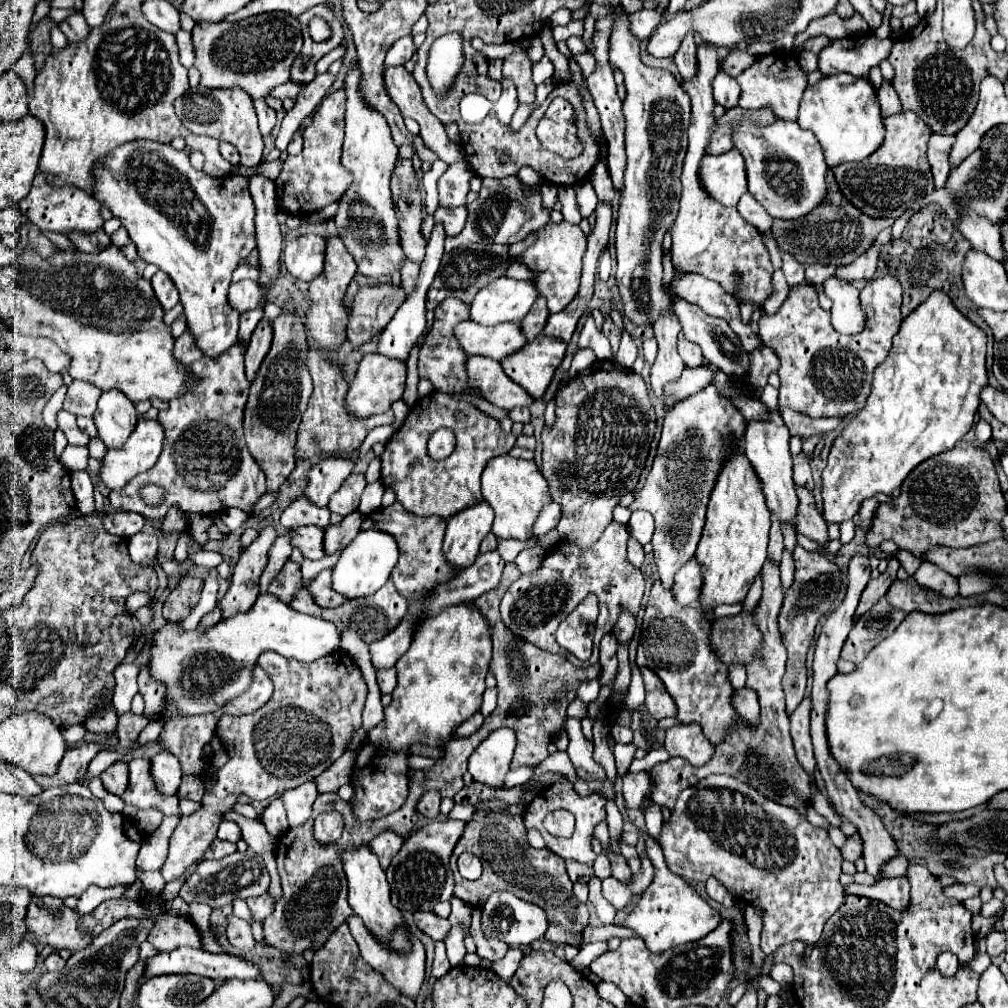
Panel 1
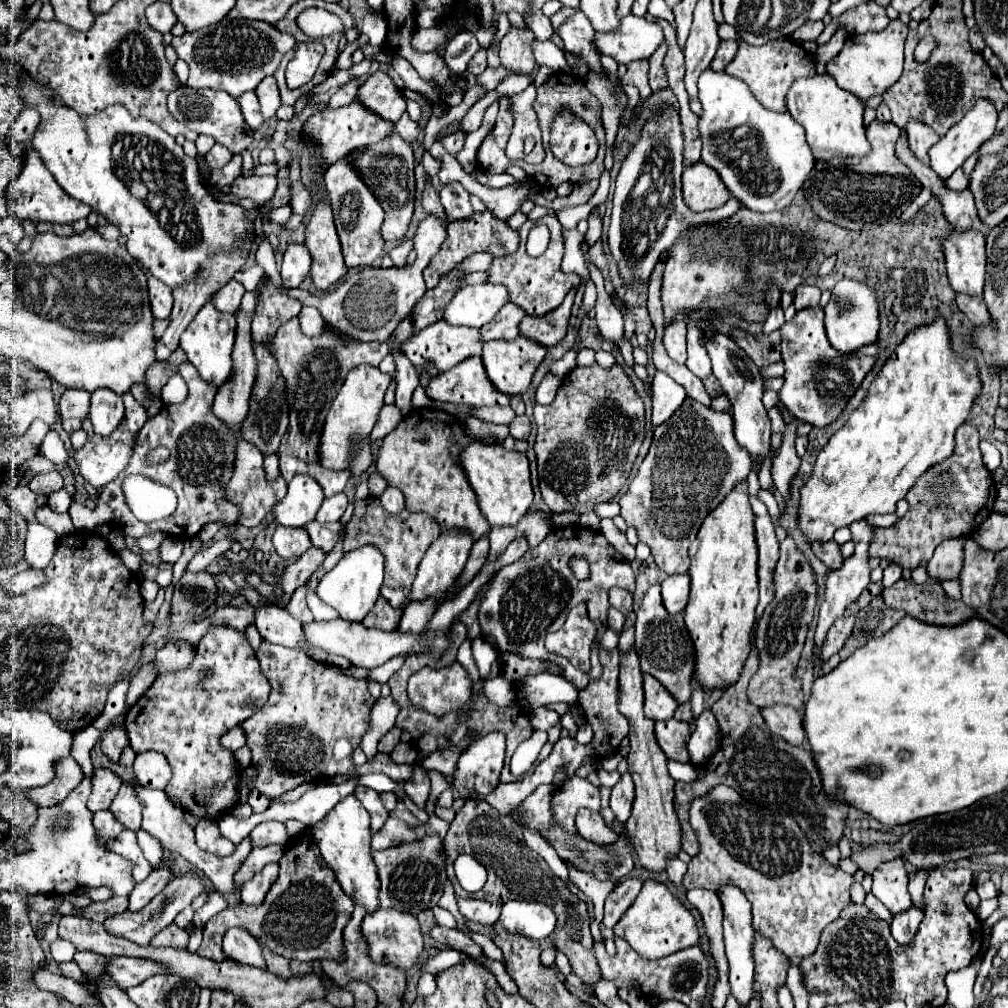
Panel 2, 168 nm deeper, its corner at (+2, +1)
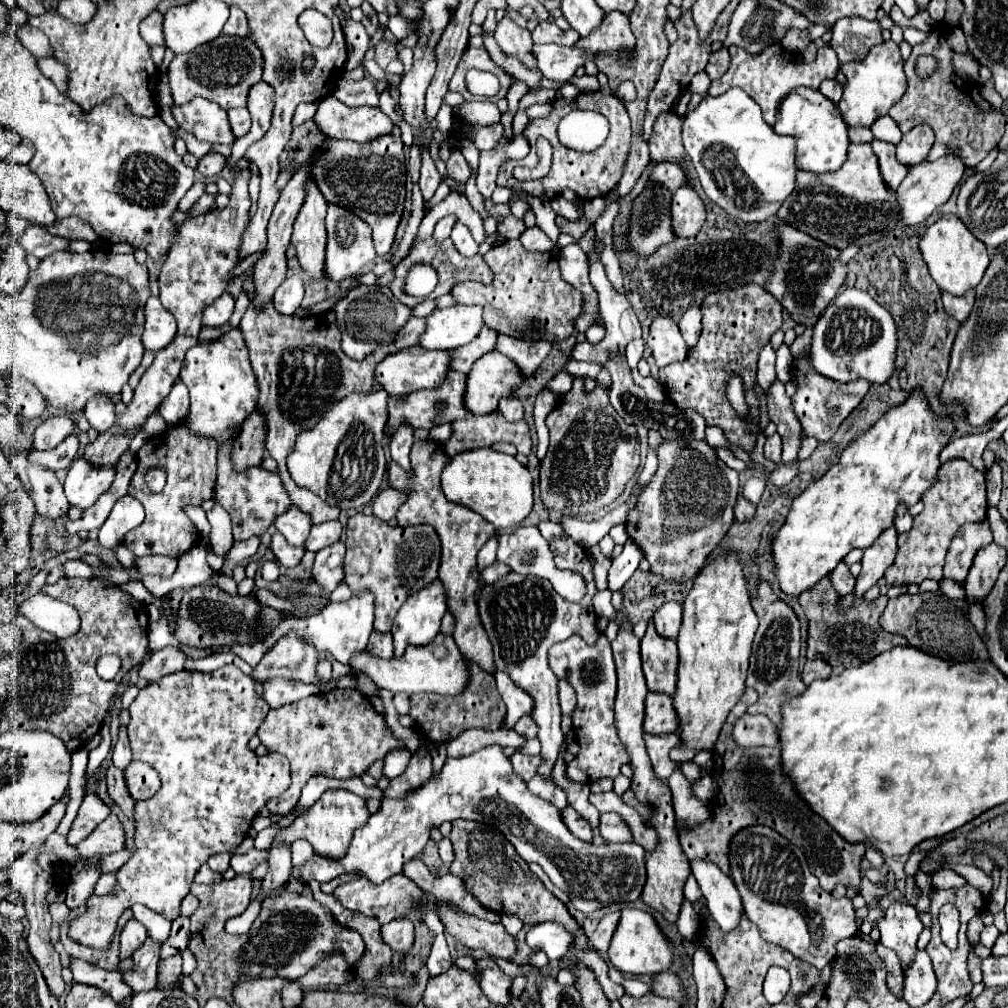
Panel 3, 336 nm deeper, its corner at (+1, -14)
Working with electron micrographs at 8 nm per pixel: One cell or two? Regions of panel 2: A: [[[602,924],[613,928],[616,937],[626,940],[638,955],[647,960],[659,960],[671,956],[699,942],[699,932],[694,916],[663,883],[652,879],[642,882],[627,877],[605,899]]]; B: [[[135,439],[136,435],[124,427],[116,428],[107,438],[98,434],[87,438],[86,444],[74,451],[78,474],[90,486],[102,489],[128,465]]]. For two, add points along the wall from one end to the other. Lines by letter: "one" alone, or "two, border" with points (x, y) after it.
A: two, border (643, 882), (637, 896), (614, 924), (614, 928)
B: one

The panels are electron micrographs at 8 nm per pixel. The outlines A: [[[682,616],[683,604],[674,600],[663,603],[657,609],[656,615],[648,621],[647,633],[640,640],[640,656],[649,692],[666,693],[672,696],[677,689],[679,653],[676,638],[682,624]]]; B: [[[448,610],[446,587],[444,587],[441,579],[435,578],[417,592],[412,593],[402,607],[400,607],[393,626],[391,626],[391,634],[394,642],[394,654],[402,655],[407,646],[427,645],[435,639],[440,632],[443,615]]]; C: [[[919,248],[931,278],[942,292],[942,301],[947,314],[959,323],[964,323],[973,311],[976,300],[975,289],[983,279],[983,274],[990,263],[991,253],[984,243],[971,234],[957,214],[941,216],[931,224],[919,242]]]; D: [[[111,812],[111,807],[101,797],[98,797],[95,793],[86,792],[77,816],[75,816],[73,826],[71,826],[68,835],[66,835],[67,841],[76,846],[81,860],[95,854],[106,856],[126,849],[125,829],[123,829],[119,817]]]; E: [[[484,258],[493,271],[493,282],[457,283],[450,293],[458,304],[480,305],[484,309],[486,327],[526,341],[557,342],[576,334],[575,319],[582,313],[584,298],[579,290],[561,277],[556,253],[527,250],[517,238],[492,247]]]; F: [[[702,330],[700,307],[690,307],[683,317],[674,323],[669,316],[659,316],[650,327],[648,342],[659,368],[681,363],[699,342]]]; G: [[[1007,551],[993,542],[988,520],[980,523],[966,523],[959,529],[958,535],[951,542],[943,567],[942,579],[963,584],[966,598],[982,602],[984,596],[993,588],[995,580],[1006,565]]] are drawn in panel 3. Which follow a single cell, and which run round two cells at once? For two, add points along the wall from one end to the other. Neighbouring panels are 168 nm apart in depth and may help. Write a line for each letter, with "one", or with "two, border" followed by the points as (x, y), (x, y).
A: two, border (652, 618), (655, 629), (660, 634), (675, 639)
B: one
C: two, border (974, 290), (968, 290), (961, 295), (942, 292)
D: two, border (111, 814), (105, 817), (85, 838), (75, 845)
E: one
F: two, border (678, 323), (680, 335), (689, 350)
G: two, border (992, 542), (985, 544), (974, 555), (963, 584)

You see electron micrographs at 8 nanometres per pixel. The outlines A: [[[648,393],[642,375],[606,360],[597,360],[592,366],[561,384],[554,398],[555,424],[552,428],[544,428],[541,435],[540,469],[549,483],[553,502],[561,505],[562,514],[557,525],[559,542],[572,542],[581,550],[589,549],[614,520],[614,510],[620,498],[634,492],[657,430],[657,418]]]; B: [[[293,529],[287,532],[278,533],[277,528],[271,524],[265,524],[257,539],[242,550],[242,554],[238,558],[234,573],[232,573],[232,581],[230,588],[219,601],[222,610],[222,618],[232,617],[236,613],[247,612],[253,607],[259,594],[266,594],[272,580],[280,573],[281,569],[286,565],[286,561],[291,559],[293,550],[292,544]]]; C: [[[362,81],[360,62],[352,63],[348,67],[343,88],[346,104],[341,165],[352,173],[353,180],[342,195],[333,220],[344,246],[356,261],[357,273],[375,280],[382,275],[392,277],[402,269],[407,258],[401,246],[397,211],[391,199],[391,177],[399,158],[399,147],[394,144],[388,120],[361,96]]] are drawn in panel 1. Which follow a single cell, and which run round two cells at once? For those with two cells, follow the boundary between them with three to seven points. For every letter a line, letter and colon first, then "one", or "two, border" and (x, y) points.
A: one
B: two, border (279, 533), (268, 549), (268, 558), (258, 580), (259, 593)
C: one

